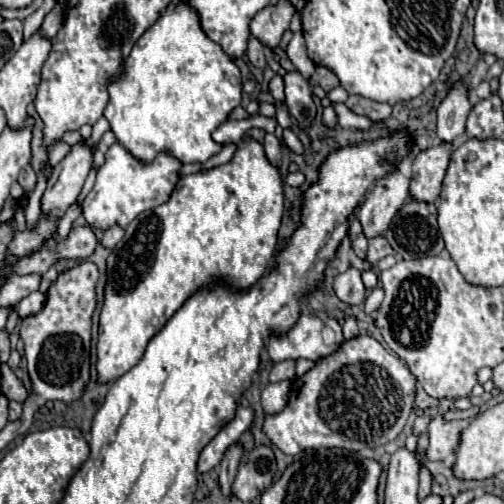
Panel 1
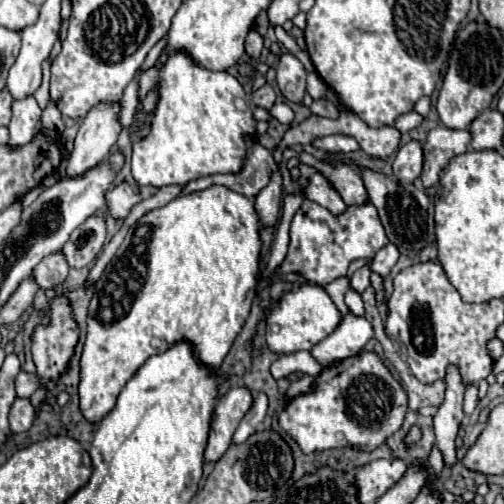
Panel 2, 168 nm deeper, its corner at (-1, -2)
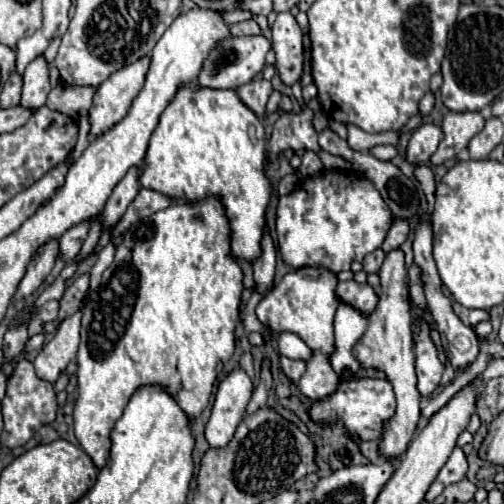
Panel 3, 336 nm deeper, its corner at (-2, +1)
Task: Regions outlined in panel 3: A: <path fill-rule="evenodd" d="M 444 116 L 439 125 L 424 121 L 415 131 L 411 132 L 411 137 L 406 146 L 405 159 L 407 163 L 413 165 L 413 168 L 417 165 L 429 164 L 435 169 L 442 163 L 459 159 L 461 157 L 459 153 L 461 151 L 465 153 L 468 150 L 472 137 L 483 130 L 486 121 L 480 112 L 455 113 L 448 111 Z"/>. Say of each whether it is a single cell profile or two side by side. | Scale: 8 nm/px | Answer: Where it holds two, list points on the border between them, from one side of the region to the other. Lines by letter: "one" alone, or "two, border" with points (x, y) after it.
A: two, border (439, 125), (442, 136), (429, 158), (429, 164)

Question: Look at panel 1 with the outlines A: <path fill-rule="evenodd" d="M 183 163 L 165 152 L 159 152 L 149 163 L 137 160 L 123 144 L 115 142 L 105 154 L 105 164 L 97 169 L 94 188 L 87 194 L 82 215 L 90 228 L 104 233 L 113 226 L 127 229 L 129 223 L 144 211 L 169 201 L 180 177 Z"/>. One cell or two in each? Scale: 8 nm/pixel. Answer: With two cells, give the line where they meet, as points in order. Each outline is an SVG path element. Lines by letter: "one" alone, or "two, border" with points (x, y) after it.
A: one

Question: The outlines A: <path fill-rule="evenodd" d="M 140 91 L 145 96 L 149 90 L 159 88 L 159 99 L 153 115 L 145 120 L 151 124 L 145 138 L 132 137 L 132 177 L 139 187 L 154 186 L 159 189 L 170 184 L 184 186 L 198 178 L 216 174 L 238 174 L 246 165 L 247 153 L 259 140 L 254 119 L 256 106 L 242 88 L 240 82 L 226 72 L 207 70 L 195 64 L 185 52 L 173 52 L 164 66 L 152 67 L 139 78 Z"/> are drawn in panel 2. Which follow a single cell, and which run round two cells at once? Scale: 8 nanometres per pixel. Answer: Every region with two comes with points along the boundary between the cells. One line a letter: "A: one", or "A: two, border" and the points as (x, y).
A: one

